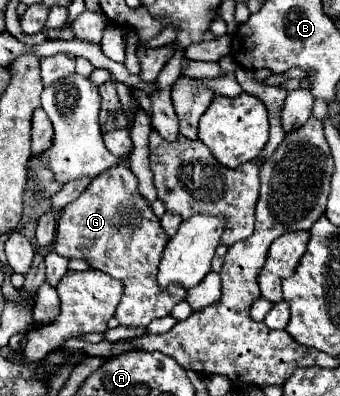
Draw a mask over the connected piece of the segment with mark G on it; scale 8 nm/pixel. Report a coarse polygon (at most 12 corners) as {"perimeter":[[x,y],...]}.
{"perimeter":[[124,162],[62,210],[54,252],[124,284],[116,318],[148,326],[168,240]]}

